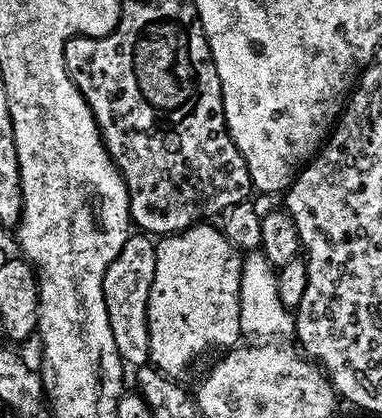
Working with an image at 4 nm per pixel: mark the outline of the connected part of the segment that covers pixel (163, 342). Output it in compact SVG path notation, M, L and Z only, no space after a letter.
M197 222L174 233L163 235L156 243L154 282L147 302L148 337L151 363L165 375L178 376L198 356L214 347L230 350L243 335L243 308L240 305L243 253L229 242L219 227Z

